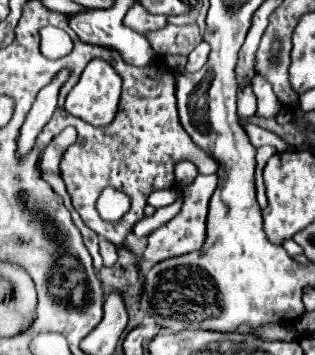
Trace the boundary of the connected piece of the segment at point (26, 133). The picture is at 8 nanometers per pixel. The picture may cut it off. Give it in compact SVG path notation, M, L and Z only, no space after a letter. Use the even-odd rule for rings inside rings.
M68 69L61 70L56 77L38 92L24 124L20 130L20 138L18 138L18 154L28 154L34 146L36 136L40 134L40 130L46 126L46 122L50 120L50 116L56 110L56 94L60 92L60 86L69 78L70 72Z

